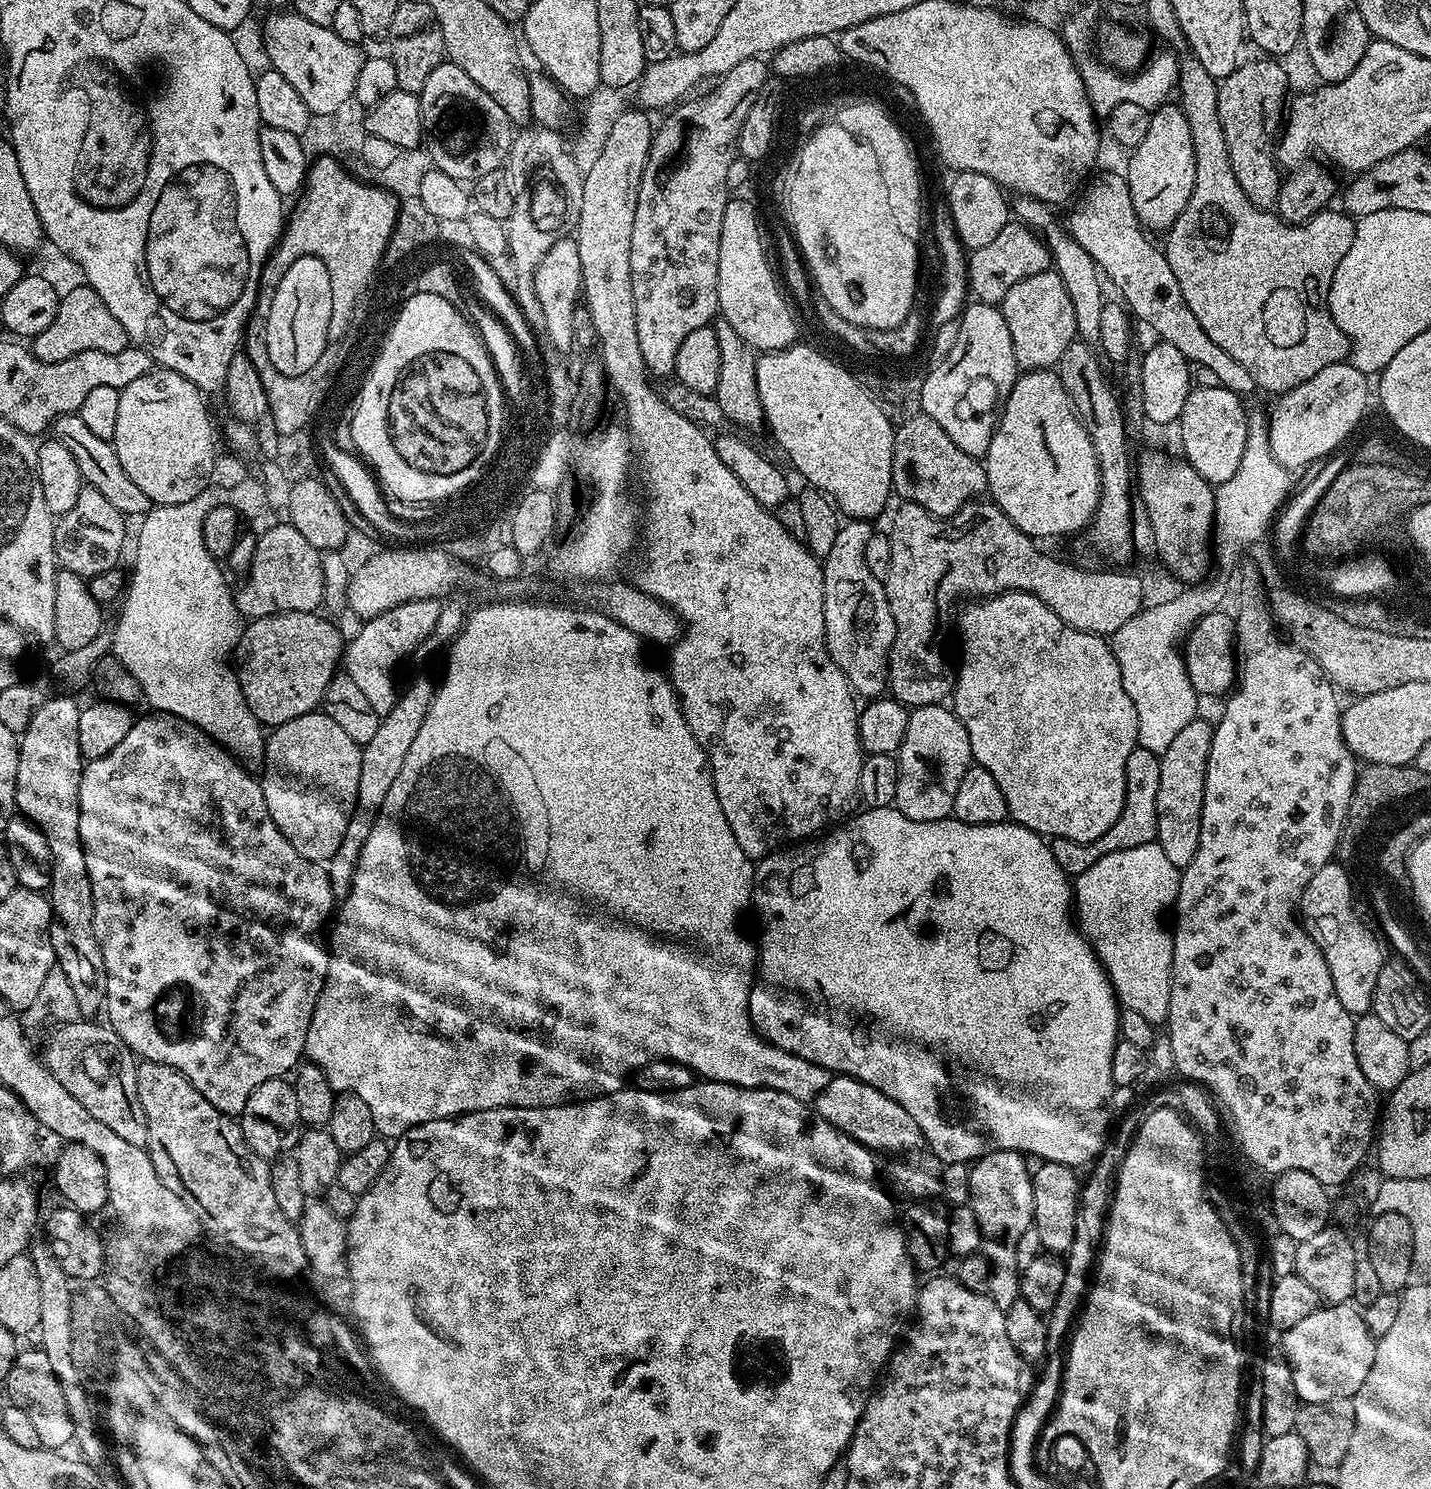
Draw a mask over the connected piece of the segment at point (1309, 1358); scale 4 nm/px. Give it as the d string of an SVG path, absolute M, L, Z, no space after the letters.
M1348 1302L1314 1310L1314 1314L1283 1332L1282 1340L1284 1356L1294 1374L1294 1390L1301 1404L1355 1397L1362 1382L1366 1382L1366 1374L1370 1374L1370 1366L1374 1366L1376 1340L1366 1330L1363 1315Z

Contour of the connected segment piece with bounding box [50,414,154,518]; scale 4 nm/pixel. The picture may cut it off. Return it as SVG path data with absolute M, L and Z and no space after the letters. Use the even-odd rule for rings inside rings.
M79 414L59 416L52 423L50 436L51 439L62 442L62 446L66 446L70 454L74 454L74 462L78 462L78 470L82 474L85 485L102 493L124 517L140 518L154 507L152 500L146 498L143 490L126 475L126 470L122 470L122 462L118 462L118 454L112 442L96 437L86 426L86 422L82 422Z

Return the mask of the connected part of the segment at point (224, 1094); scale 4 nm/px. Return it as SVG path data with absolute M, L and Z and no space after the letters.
M165 712L148 715L152 716L144 716L141 720L139 717L133 723L130 734L126 734L110 754L85 763L78 790L78 830L86 854L90 890L94 890L94 938L106 966L106 1020L140 1060L162 1062L178 1070L192 1083L194 1090L210 1102L210 1106L236 1118L246 1106L246 1098L250 1098L262 1082L287 1077L304 1056L310 1018L328 977L330 952L325 941L324 944L320 941L320 931L324 923L326 928L334 912L332 887L327 867L310 858L302 858L302 854L286 842L282 830L274 826L274 818L270 818L270 810L266 810L260 780L252 777L255 775L249 769L205 732L198 730L198 726Z

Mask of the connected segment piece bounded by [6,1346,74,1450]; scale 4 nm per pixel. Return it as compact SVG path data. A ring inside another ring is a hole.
M32 1346L25 1350L17 1351L13 1365L10 1366L6 1379L11 1403L22 1410L26 1410L34 1430L38 1433L41 1445L53 1450L63 1449L63 1444L73 1443L74 1429L72 1415L66 1406L66 1394L62 1394L62 1386L50 1367L50 1358L41 1352L39 1347Z

